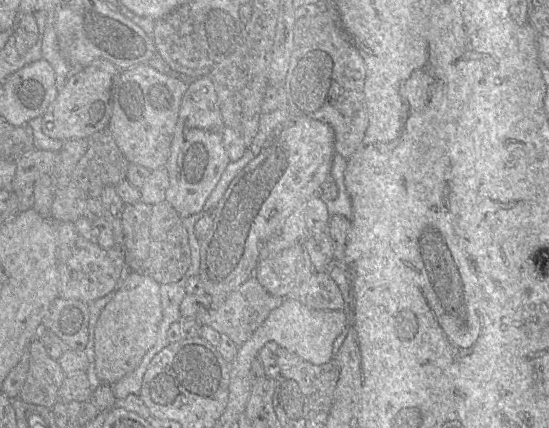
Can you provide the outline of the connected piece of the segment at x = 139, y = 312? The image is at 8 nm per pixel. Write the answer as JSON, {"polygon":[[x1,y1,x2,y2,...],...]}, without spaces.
{"polygon":[[129,272,115,297,100,313,93,342,95,371,102,384,112,386,133,372,155,345,163,317,160,286,145,273]]}

